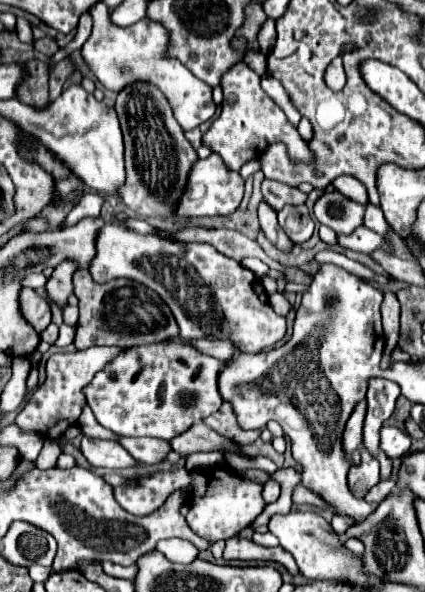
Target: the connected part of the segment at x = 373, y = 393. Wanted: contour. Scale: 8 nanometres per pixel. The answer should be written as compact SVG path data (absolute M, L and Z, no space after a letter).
M374 380L368 386L368 414L364 422L364 446L382 462L382 480L390 478L392 462L386 462L382 454L378 454L378 430L382 428L382 422L388 420L394 412L396 400L400 396L400 386L390 380Z

